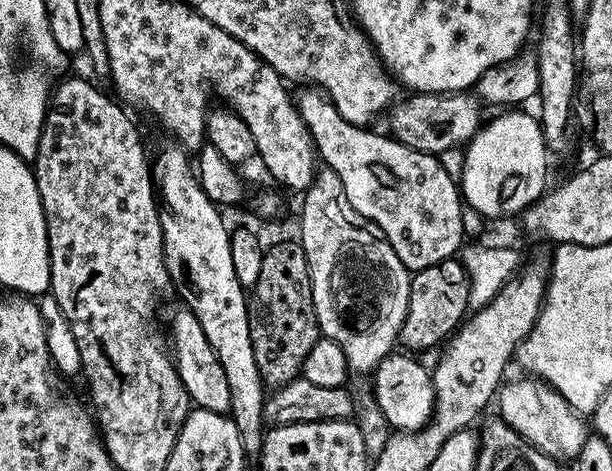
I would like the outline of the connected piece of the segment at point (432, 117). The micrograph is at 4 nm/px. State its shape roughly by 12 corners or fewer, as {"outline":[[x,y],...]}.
{"outline":[[413,92],[387,132],[414,151],[467,146],[482,128],[471,92]]}

